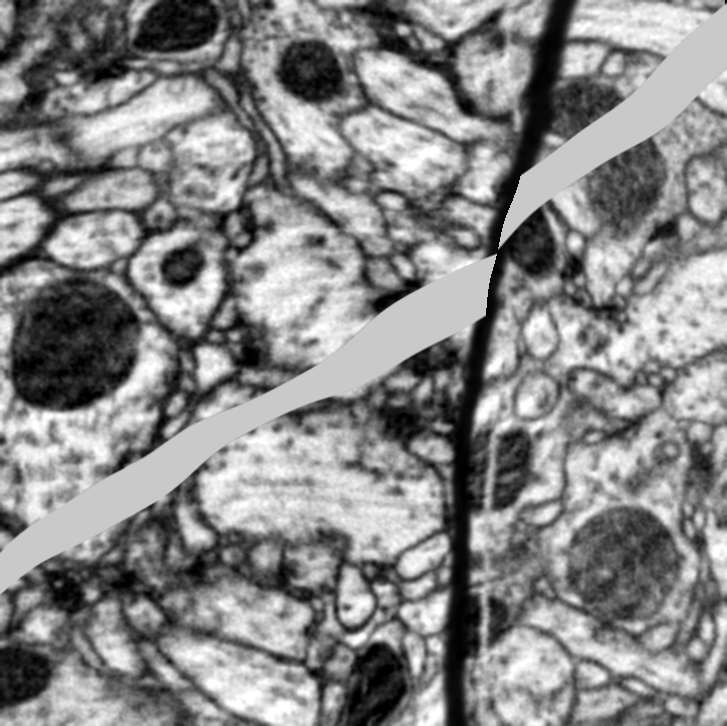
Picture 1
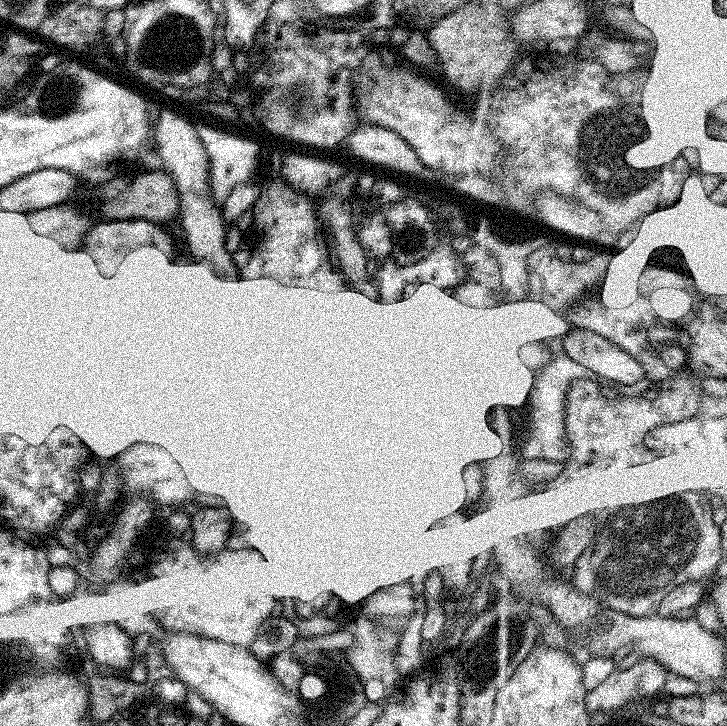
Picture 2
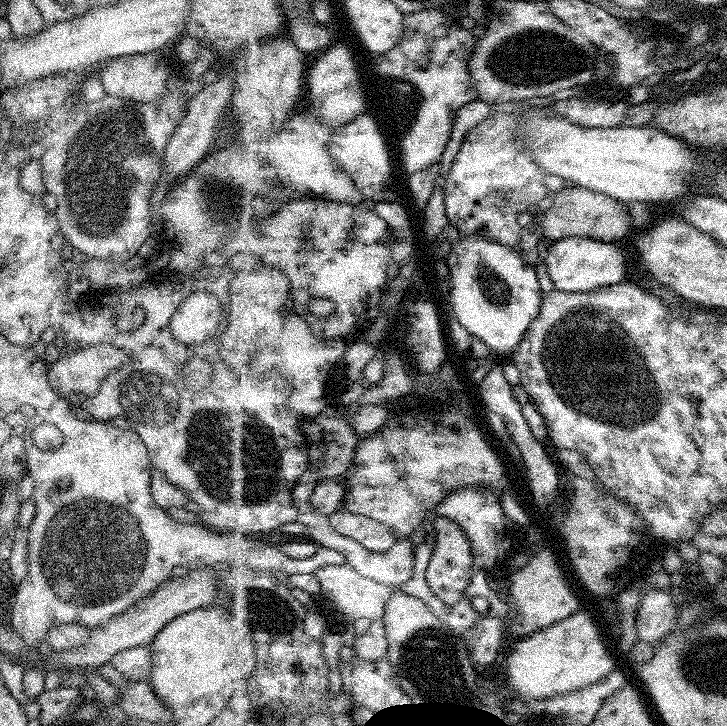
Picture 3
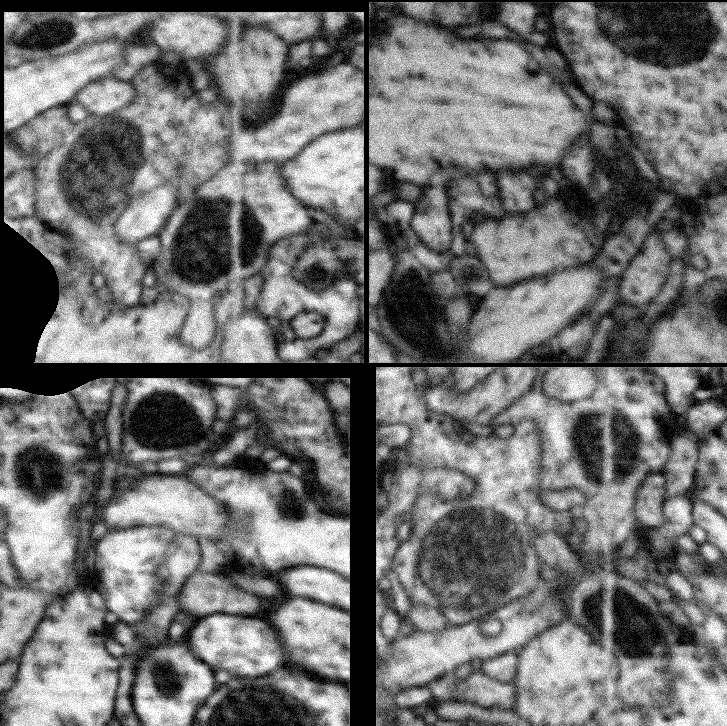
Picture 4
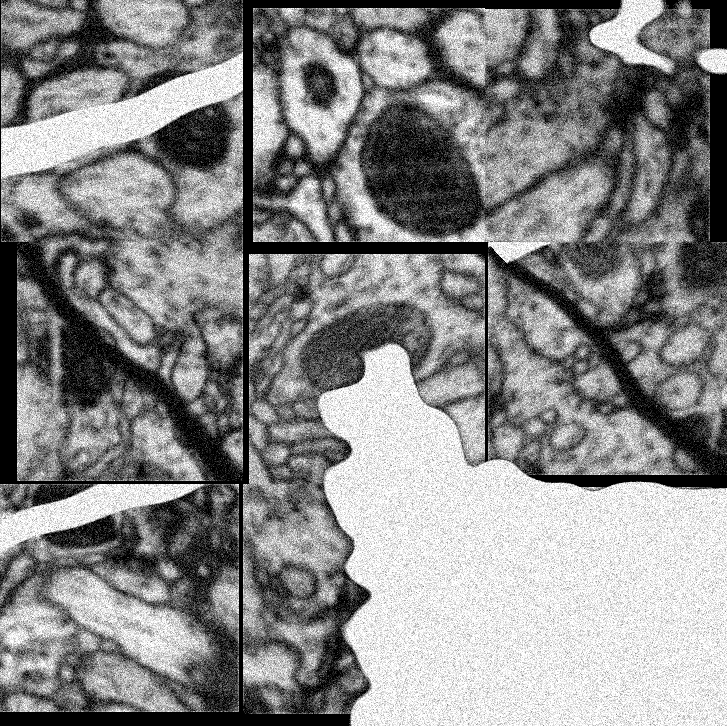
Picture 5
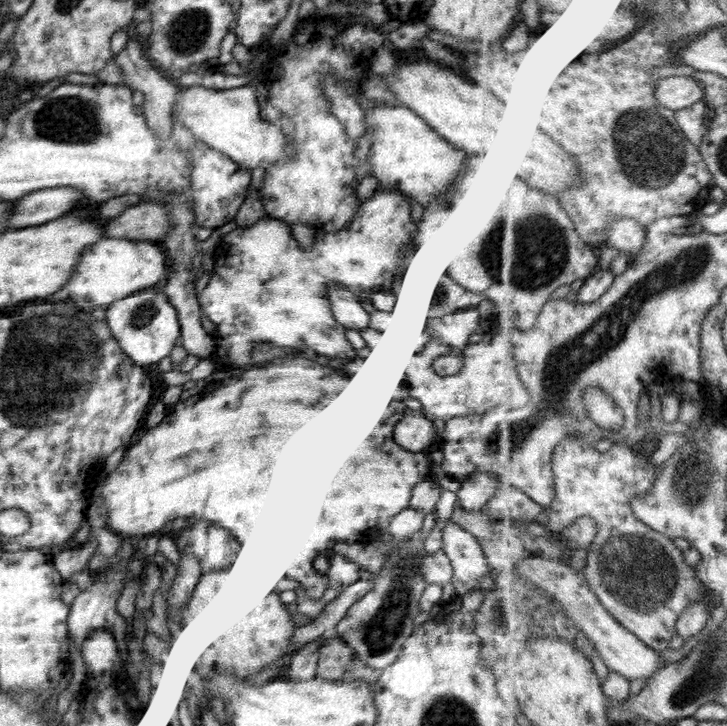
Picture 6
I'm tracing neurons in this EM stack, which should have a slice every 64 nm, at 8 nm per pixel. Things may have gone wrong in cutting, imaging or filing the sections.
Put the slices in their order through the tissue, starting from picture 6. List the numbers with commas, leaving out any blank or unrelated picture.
6, 2, 4, 1, 5, 3

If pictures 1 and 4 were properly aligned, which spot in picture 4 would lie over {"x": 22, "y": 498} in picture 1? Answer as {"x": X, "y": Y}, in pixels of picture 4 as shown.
{"x": 715, "y": 146}

